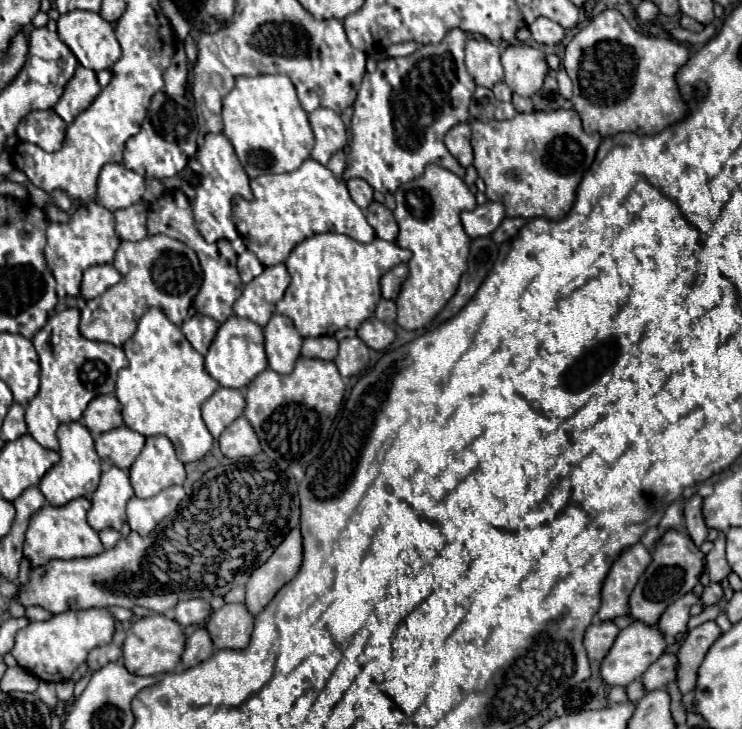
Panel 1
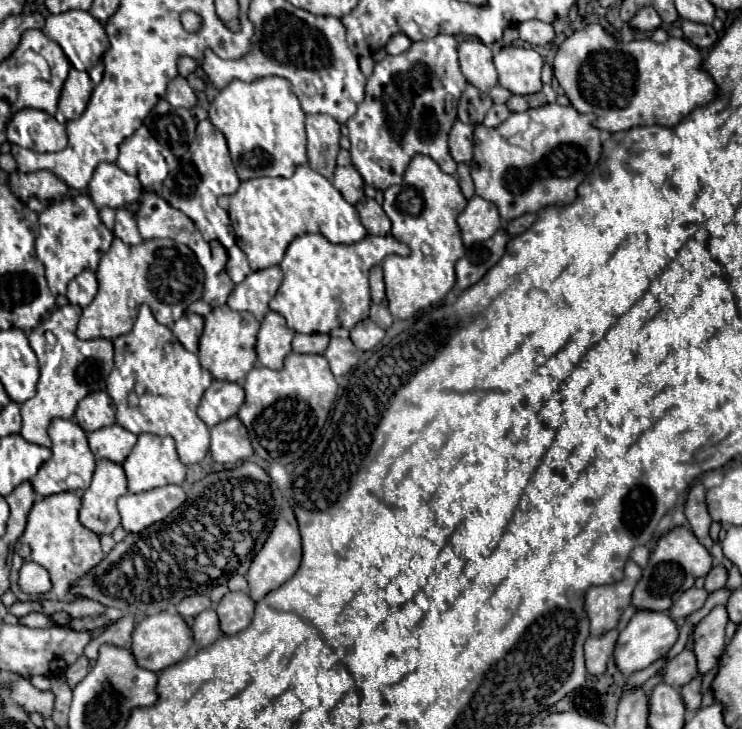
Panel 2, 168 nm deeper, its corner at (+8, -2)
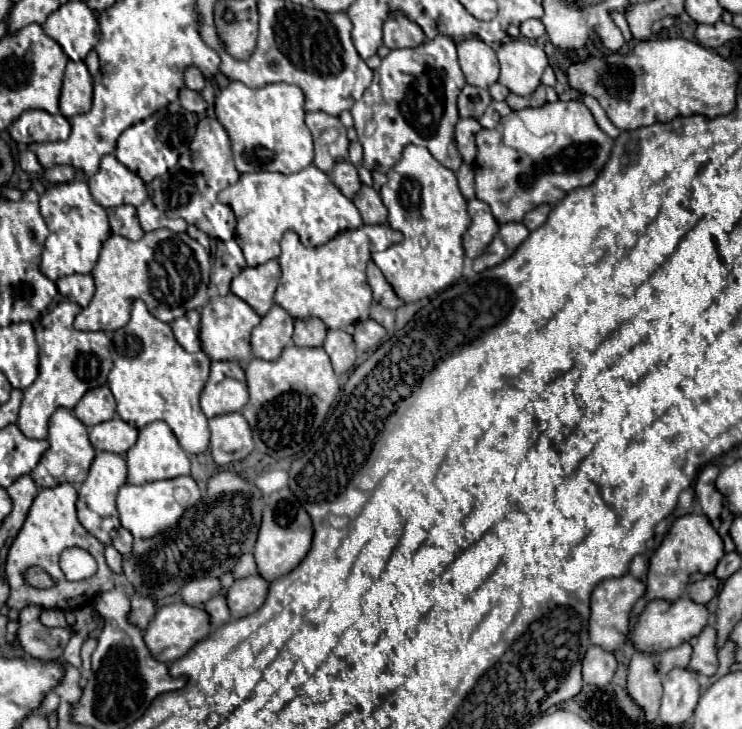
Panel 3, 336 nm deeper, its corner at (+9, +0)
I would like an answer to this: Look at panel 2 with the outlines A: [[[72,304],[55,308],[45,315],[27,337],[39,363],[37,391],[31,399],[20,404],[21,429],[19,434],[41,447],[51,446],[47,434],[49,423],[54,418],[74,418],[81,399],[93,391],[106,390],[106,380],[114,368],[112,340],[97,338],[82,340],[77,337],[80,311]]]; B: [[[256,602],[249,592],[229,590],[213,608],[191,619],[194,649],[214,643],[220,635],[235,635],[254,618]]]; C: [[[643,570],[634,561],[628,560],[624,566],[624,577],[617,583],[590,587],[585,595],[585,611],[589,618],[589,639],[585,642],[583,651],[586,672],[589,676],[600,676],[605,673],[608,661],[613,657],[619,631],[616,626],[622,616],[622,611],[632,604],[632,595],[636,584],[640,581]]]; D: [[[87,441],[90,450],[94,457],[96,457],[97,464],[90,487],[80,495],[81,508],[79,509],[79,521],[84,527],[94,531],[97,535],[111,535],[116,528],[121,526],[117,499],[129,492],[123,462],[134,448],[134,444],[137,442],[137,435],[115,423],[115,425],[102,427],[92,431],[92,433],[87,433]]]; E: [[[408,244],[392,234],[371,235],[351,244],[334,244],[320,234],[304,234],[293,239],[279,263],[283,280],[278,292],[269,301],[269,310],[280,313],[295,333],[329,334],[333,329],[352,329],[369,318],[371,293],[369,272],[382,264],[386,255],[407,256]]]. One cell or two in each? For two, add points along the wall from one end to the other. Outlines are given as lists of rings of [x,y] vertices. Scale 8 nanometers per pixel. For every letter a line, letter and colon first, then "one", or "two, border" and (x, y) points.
A: one
B: two, border (214, 607), (218, 615), (222, 634)
C: two, border (616, 629), (611, 628), (600, 636), (589, 636)
D: two, border (97, 460), (109, 458), (114, 462), (122, 464)
E: one

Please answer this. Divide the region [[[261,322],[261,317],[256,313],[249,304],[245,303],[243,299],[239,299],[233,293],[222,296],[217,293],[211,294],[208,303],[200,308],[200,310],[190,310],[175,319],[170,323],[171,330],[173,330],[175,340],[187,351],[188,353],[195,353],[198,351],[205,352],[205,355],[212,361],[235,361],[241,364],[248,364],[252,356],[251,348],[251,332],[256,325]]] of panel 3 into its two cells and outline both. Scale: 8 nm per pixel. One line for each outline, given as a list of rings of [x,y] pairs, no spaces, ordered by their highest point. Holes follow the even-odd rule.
[[[233,293],[222,296],[211,294],[208,303],[200,308],[199,340],[201,349],[212,361],[235,361],[248,364],[252,356],[251,332],[261,322],[261,317],[243,299]]]
[[[190,310],[170,323],[175,340],[188,353],[202,351],[199,340],[200,310]]]

